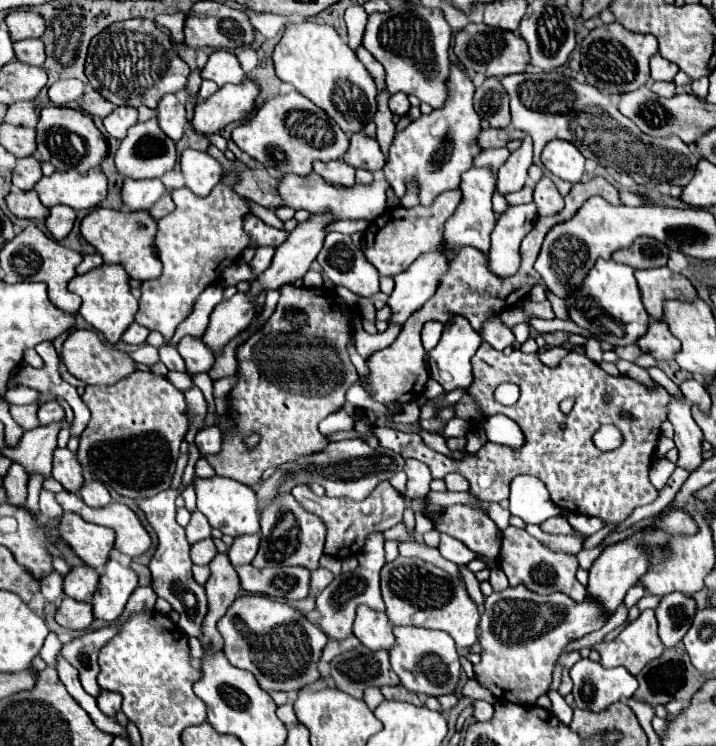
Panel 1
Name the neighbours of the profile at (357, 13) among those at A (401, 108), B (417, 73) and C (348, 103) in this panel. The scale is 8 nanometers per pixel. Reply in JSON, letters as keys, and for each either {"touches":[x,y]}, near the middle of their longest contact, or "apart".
{"A":"apart","B":{"touches":[364,30]},"C":{"touches":[350,46]}}

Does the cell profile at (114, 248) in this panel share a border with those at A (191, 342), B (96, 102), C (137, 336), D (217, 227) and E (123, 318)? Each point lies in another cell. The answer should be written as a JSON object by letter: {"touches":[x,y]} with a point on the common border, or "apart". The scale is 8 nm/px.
{"A":"apart","B":"apart","C":"apart","D":{"touches":[156,255]},"E":{"touches":[121,264]}}

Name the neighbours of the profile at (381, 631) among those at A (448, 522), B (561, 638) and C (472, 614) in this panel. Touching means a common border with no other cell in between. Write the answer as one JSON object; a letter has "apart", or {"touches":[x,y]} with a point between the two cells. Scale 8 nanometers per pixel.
{"A":"apart","B":"apart","C":{"touches":[388,619]}}

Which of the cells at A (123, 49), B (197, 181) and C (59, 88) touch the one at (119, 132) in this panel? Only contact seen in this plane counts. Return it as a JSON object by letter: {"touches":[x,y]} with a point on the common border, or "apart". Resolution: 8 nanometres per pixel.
{"A":{"touches":[127,105]},"B":"apart","C":"apart"}

